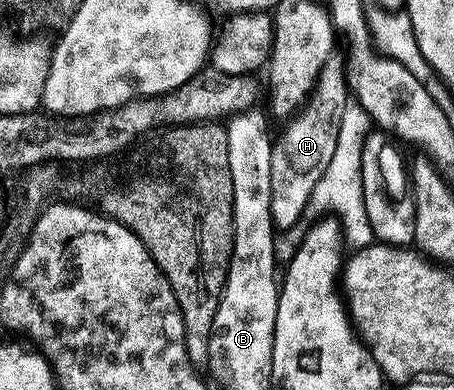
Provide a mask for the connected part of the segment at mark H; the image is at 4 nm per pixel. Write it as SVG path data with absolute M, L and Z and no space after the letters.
M331 55L323 63L317 73L317 80L308 94L307 100L297 110L295 116L288 122L289 125L281 133L281 138L273 141L273 154L271 155L271 215L273 224L278 230L289 229L301 217L307 203L310 204L313 188L316 187L327 163L331 163L331 155L335 155L335 143L339 143L339 123L345 110L350 104L351 90L347 80L347 61L344 56Z

